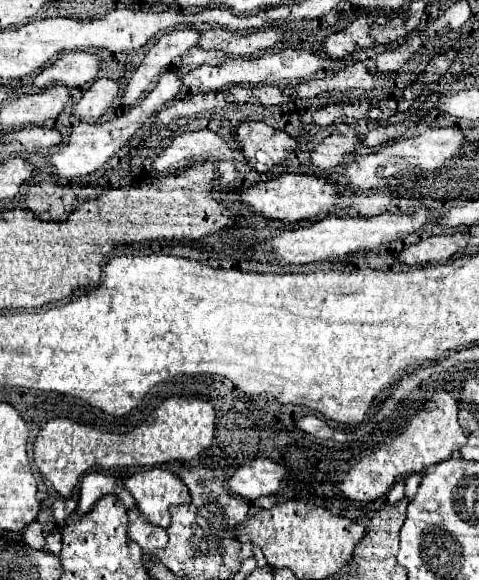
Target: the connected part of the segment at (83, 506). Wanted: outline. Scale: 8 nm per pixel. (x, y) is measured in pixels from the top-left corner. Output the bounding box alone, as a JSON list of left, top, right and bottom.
[74,471,134,517]

